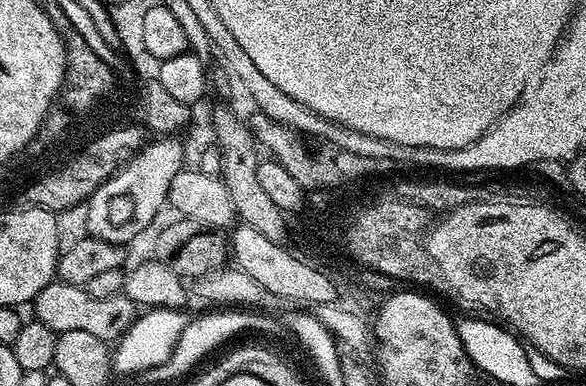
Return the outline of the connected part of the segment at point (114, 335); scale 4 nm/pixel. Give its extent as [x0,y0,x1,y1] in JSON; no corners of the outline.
[33,279,137,343]

